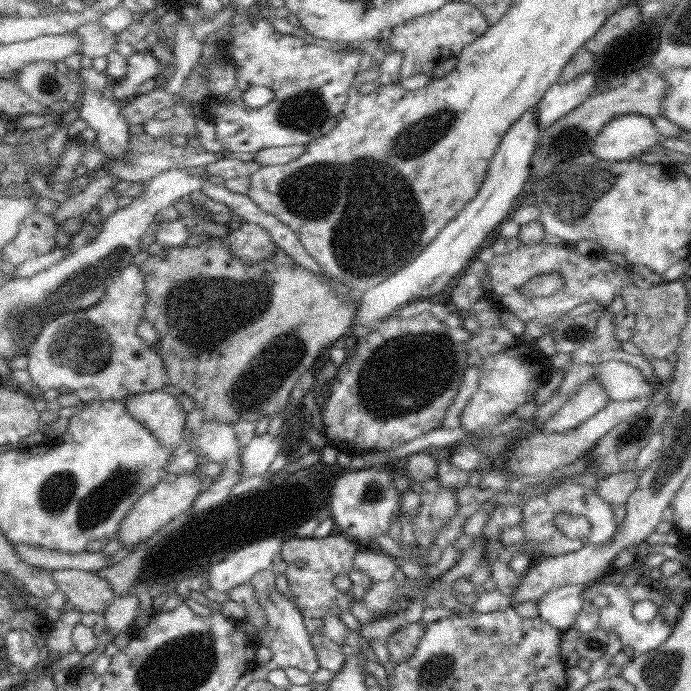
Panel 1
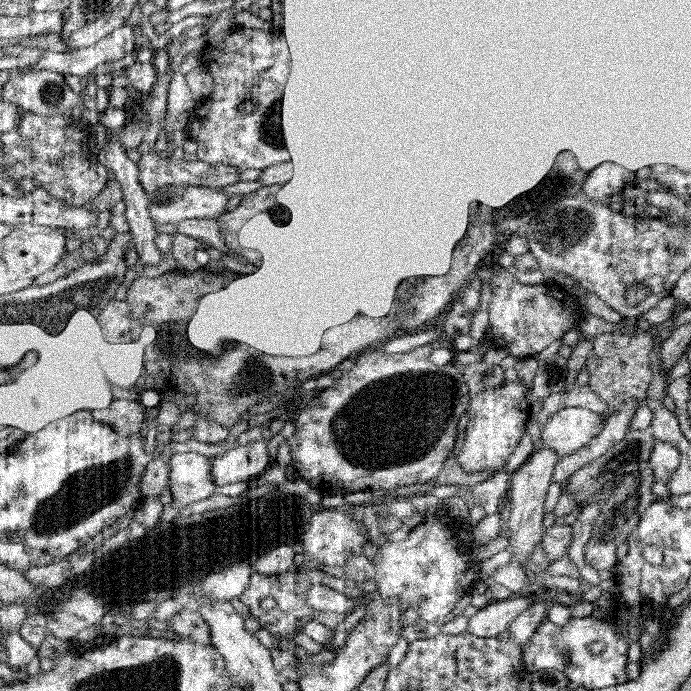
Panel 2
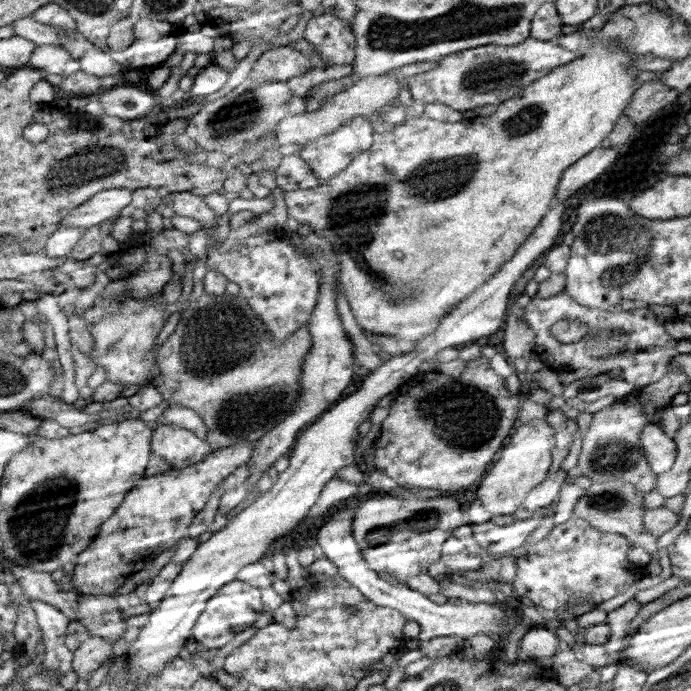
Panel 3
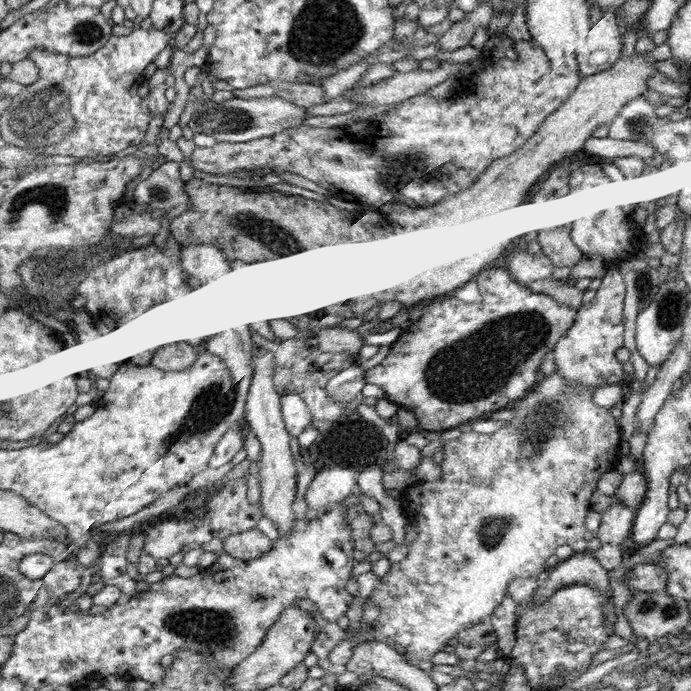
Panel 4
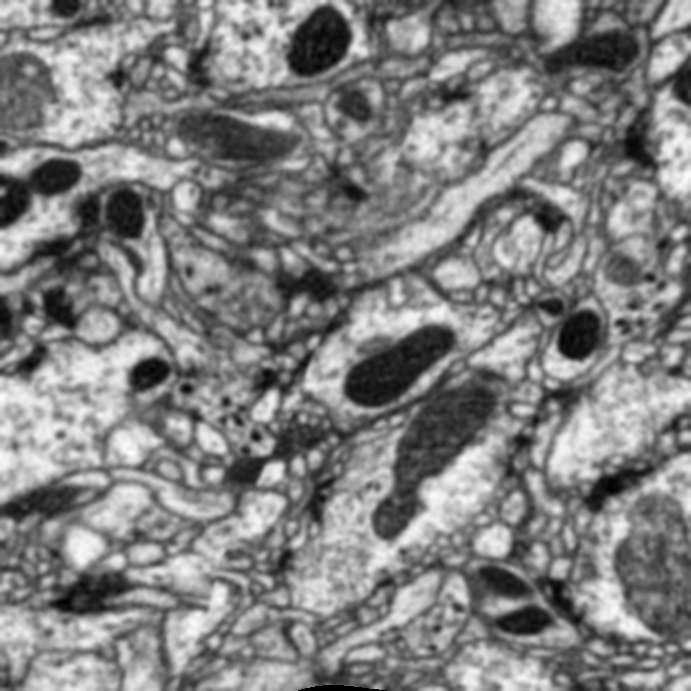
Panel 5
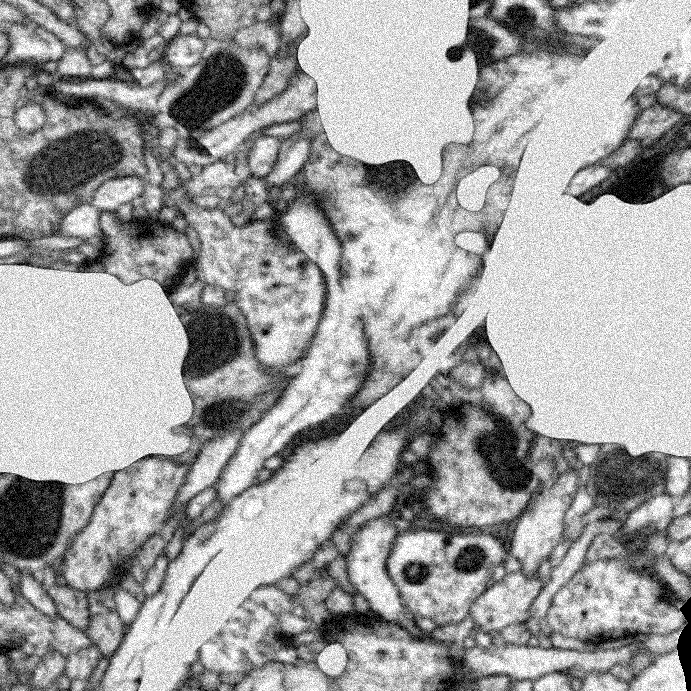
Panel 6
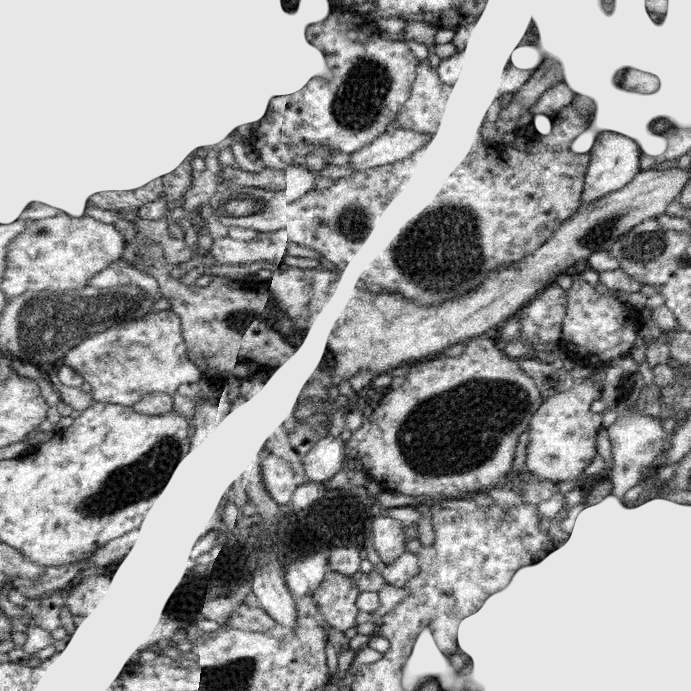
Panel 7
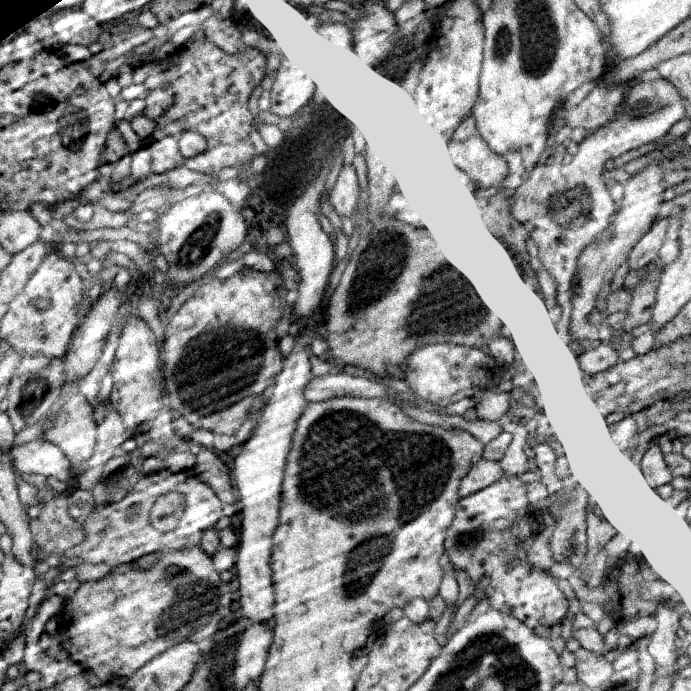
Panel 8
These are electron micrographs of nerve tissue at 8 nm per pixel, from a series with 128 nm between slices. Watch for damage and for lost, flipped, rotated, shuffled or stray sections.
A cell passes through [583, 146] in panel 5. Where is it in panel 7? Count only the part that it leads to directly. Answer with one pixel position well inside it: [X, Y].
[688, 271]

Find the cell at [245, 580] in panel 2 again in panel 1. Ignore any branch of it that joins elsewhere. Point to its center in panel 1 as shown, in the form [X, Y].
[238, 569]

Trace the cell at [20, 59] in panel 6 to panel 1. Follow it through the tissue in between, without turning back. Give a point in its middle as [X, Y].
[13, 57]

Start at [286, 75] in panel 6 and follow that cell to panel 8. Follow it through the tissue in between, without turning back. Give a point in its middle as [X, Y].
[490, 678]

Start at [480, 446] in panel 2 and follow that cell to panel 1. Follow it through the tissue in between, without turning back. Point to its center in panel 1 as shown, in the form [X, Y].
[510, 376]

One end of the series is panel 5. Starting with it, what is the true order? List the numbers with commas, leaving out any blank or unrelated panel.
5, 4, 7, 2, 1, 8, 3, 6

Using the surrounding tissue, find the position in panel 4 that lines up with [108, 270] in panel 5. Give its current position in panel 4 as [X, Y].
[153, 252]

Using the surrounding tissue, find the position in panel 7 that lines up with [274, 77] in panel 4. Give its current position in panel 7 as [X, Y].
[316, 134]

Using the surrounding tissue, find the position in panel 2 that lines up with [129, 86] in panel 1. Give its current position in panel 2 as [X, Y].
[131, 102]

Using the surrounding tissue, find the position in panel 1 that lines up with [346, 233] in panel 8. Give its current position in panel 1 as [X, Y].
[266, 437]

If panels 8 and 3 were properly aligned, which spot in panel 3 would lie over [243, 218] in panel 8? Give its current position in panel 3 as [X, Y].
[350, 522]

